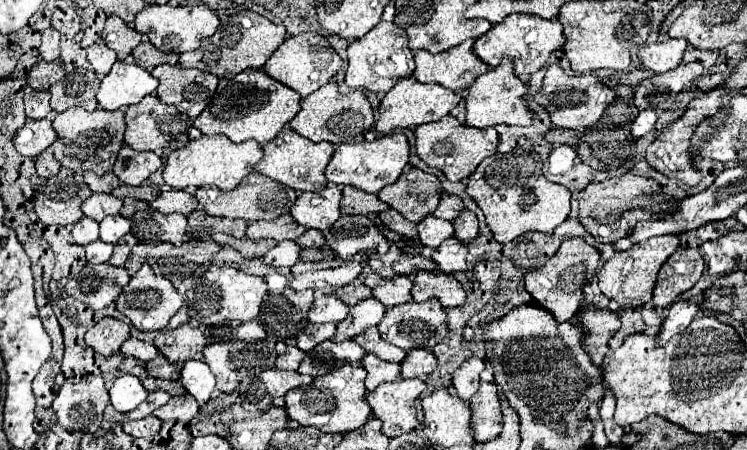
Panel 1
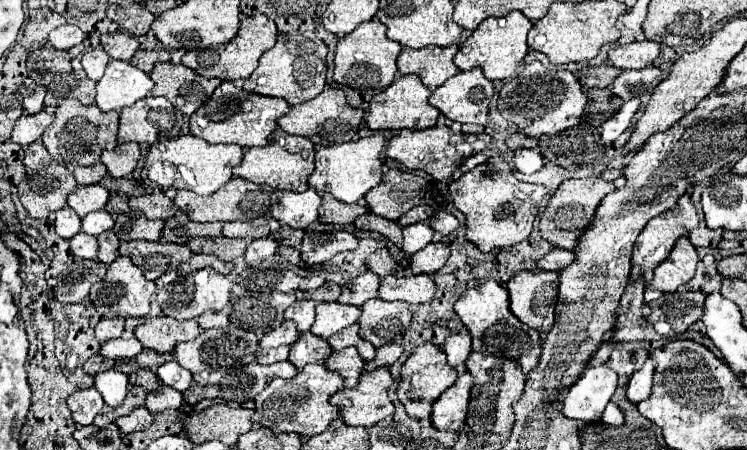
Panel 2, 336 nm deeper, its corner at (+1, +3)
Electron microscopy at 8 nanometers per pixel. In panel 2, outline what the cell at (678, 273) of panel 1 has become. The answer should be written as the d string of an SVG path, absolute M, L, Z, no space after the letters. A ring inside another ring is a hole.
M686 236L678 238L670 256L656 266L652 288L660 292L676 292L682 284L690 282L696 272L698 254Z

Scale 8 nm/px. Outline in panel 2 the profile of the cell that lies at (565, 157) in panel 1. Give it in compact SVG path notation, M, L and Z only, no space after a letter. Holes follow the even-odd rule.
M520 148L520 150L514 152L514 168L520 170L520 172L524 172L524 174L534 174L544 164L546 164L546 160L542 158L542 154L538 150Z

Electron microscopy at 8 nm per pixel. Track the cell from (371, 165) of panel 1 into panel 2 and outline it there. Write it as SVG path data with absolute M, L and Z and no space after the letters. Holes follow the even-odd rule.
M374 134L368 138L360 140L350 140L344 144L334 144L334 146L322 146L316 148L316 162L314 162L314 172L308 180L312 188L318 192L330 192L342 202L358 202L364 198L368 190L380 184L382 180L382 148L384 148L384 136Z

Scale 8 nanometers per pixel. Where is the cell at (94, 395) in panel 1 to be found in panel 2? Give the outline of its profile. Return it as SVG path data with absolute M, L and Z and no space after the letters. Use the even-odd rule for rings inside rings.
M92 386L92 388L84 388L84 390L76 390L74 394L68 396L66 400L74 422L80 426L90 426L96 418L96 414L102 410L104 400L100 396L100 392Z

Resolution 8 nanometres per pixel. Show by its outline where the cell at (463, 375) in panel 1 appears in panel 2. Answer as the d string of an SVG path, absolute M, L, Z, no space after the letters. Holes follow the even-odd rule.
M462 328L456 334L450 334L444 342L444 352L448 356L448 364L452 368L462 368L472 352L470 348L470 334L466 328Z

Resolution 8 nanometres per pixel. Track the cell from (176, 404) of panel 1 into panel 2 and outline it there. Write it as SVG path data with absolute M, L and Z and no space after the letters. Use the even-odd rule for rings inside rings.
M160 386L158 390L150 392L148 398L146 398L146 404L144 404L150 412L164 412L164 410L178 410L182 406L182 394L174 388L168 388L168 386Z

